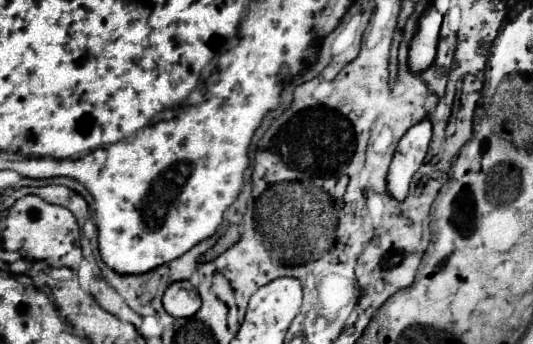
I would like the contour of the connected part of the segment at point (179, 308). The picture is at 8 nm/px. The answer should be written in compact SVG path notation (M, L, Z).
M176 281L164 293L164 309L172 317L192 317L200 309L198 289L190 281Z

